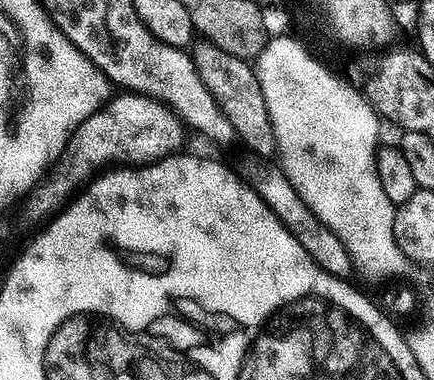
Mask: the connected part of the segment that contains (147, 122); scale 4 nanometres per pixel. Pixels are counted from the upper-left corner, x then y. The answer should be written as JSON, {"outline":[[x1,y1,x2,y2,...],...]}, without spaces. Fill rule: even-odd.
{"outline":[[116,93,103,103,101,109,93,112,89,120,81,123,73,136,69,136,61,156,50,167,38,189,30,195,28,212,35,218,43,219,54,215,67,205,84,183,112,164,146,164,180,153,184,149,183,130,183,119,166,103,144,94]]}

